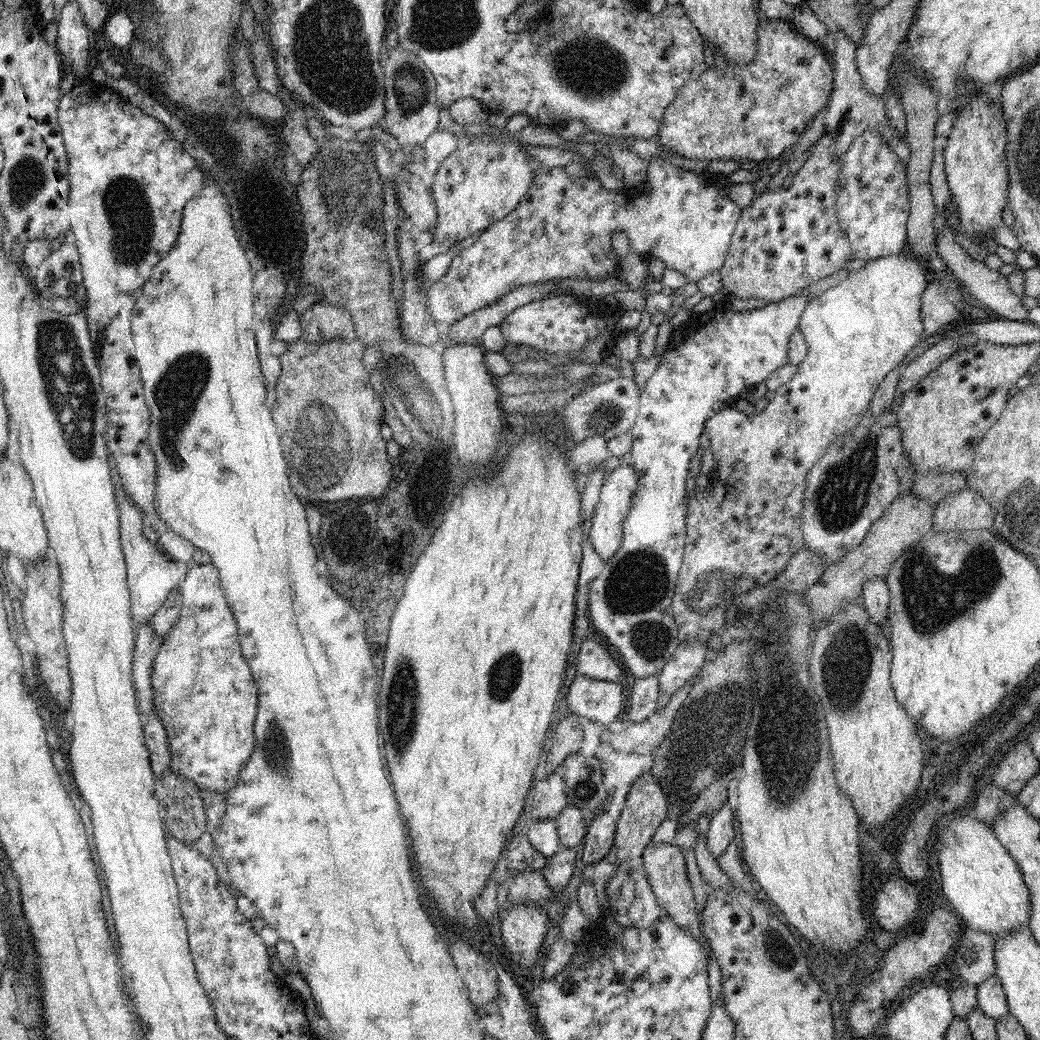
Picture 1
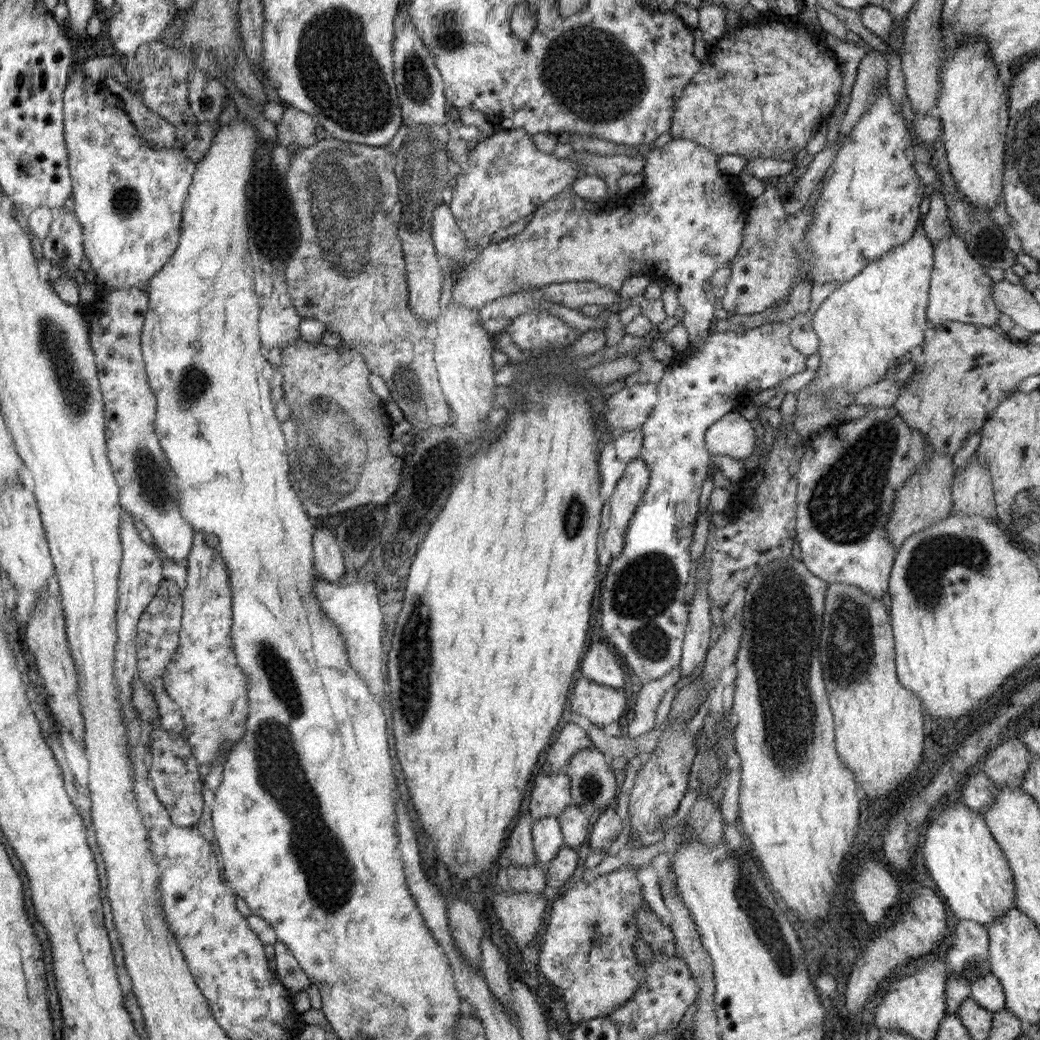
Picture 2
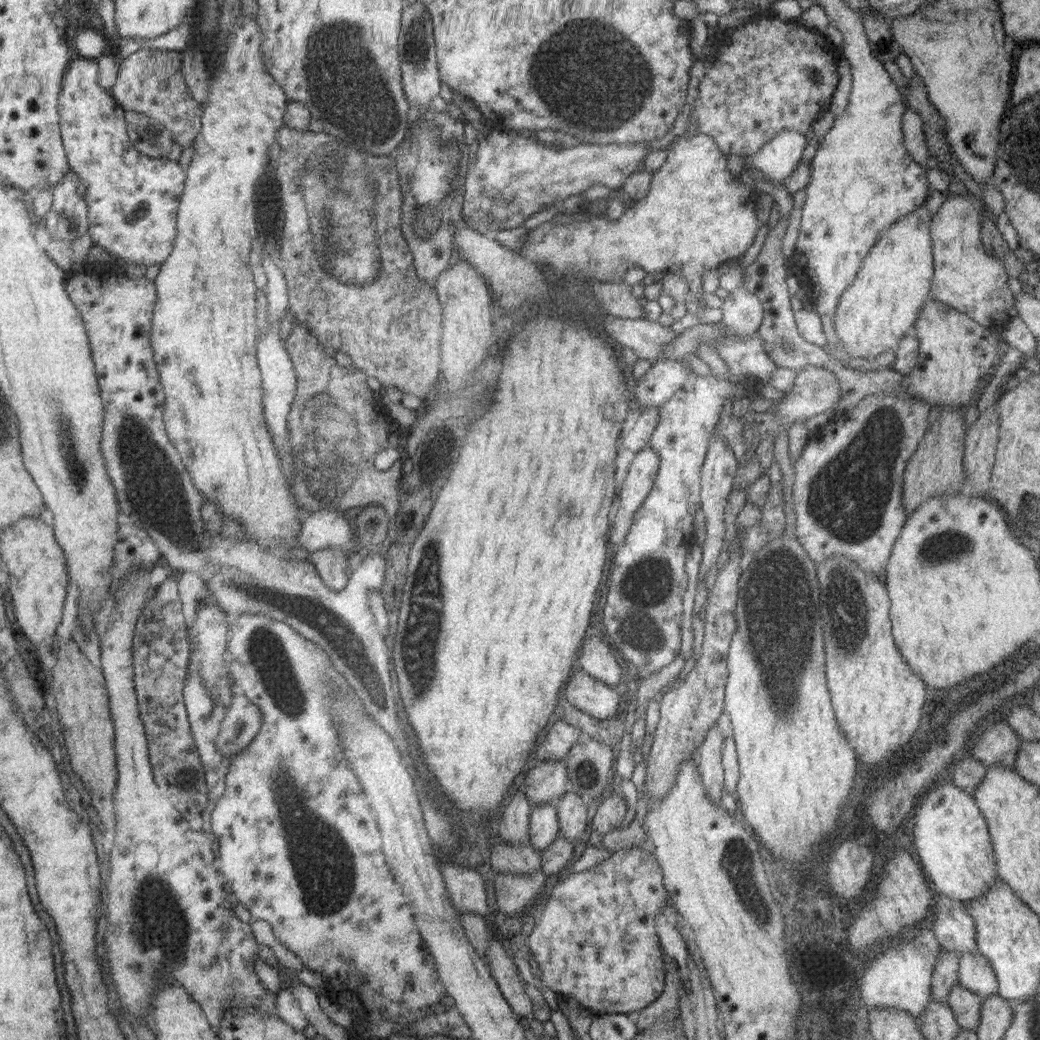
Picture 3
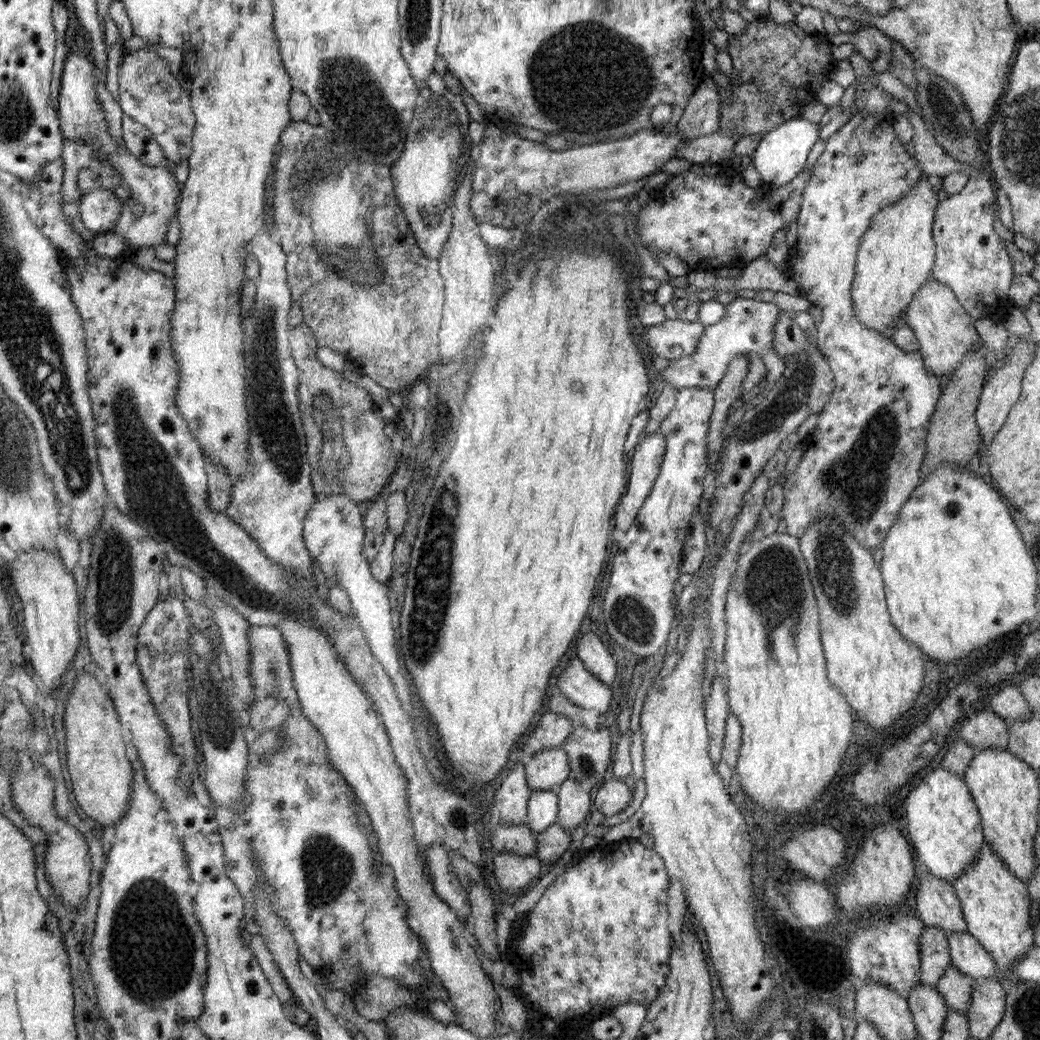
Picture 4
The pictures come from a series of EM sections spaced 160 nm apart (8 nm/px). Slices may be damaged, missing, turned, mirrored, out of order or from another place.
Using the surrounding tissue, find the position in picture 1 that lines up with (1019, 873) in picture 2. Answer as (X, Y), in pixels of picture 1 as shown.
(1015, 865)

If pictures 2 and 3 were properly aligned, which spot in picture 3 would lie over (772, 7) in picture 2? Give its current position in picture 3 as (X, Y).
(772, 7)

